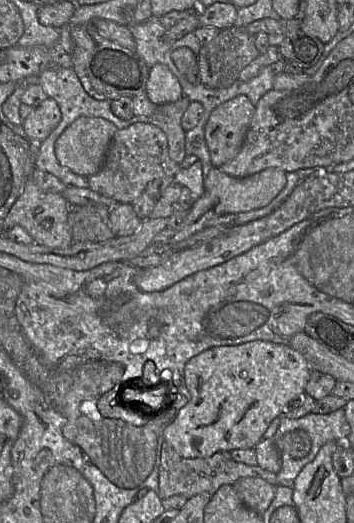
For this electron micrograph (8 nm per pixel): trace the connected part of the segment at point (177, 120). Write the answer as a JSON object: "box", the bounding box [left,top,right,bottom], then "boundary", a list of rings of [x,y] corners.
{"box":[132,97,190,163],"boundary":[[[186,97],[158,106],[150,116],[133,116],[132,124],[136,122],[151,124],[160,128],[167,136],[169,155],[173,161],[180,163],[186,157],[185,137],[186,132],[181,125],[182,117],[190,105]]]}

